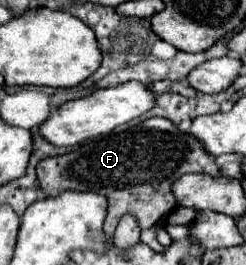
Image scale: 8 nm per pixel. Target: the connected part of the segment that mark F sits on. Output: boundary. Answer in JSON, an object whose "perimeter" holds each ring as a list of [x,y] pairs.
{"perimeter":[[[151,117],[143,123],[139,123],[137,127],[131,127],[123,133],[115,133],[115,135],[109,135],[109,137],[103,137],[97,141],[89,141],[77,149],[79,151],[43,159],[37,165],[39,187],[45,193],[45,197],[57,197],[63,191],[95,191],[99,195],[105,195],[109,205],[107,205],[107,217],[105,217],[103,231],[107,237],[113,237],[115,227],[125,213],[135,215],[141,229],[149,229],[151,225],[155,225],[163,217],[167,217],[173,211],[173,207],[177,207],[175,197],[171,193],[171,185],[181,175],[185,175],[185,173],[219,175],[219,167],[215,165],[213,157],[207,157],[207,153],[201,149],[201,145],[197,145],[197,141],[193,141],[193,137],[189,137],[187,133],[181,133],[171,121],[165,121],[163,117]]]}

